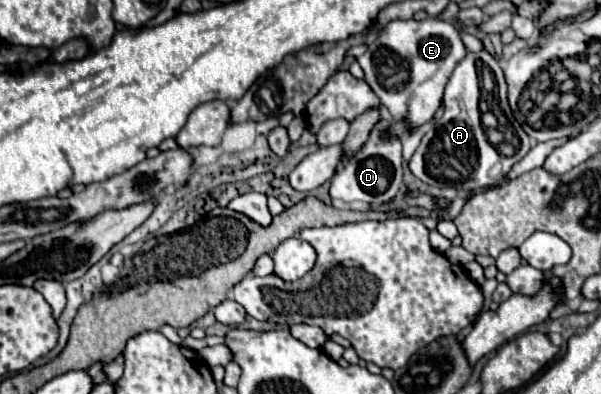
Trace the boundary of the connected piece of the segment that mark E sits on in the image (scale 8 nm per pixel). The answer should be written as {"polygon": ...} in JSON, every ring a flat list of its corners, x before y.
{"polygon":[[426,18,422,22,394,20,384,26,380,38,376,38,356,60,364,70,366,84,376,92,390,116,408,122,414,132,430,122,444,104,444,86,448,84,456,62,460,62,466,52,460,32,450,22,436,18]]}

